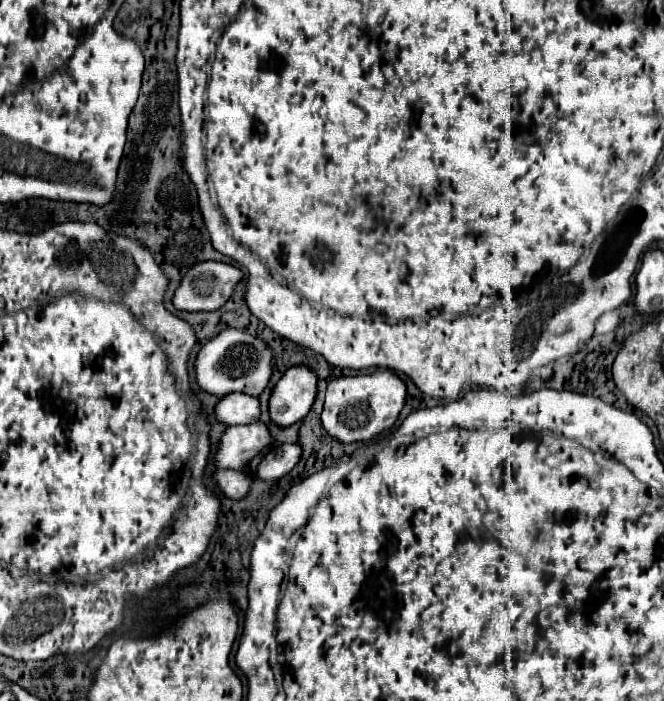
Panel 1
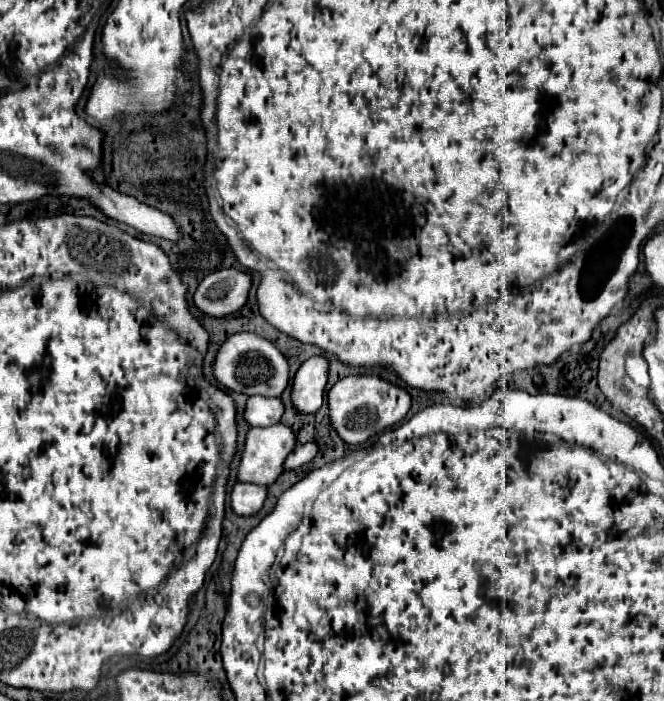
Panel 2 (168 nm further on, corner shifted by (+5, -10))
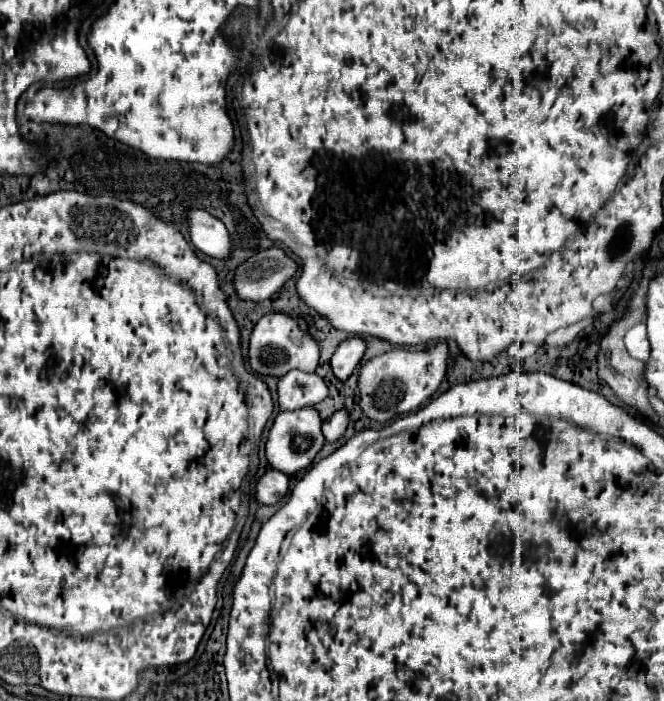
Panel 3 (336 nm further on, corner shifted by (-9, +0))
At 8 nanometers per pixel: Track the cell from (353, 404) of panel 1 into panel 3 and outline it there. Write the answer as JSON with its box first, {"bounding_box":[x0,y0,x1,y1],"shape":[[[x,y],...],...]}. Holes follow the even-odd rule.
{"bounding_box":[359,344,447,422],"shape":[[[439,344],[437,350],[411,352],[395,348],[381,356],[371,358],[359,370],[359,406],[363,414],[375,422],[391,422],[397,416],[413,412],[439,388],[445,376],[447,344]]]}

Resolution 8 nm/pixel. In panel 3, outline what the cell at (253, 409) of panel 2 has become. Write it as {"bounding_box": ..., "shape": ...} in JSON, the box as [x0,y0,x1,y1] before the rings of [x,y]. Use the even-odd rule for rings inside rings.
{"bounding_box":[277,370,327,410],"shape":[[[291,370],[277,382],[277,402],[281,410],[299,410],[327,398],[327,384],[317,374]]]}

